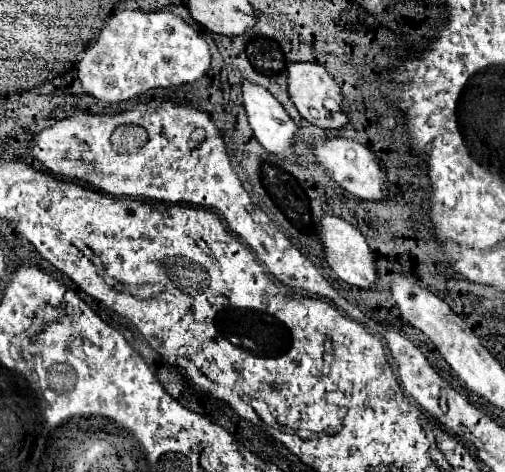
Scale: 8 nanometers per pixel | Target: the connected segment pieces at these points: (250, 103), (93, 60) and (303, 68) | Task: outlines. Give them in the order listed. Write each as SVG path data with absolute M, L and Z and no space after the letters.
M250 80L242 82L242 98L254 138L268 152L280 158L292 158L292 138L296 136L298 126L286 114L282 104L264 90L264 86Z
M122 10L114 14L104 30L98 36L98 42L90 46L82 60L78 62L78 80L86 94L94 96L100 102L106 104L116 104L130 100L146 90L152 88L168 88L196 82L206 74L210 68L210 50L206 40L180 16L174 16L170 12L140 12L140 10Z
M292 62L286 66L288 76L288 94L294 102L300 116L324 130L340 130L348 124L348 118L342 110L342 94L336 80L324 70L324 66L314 62Z

